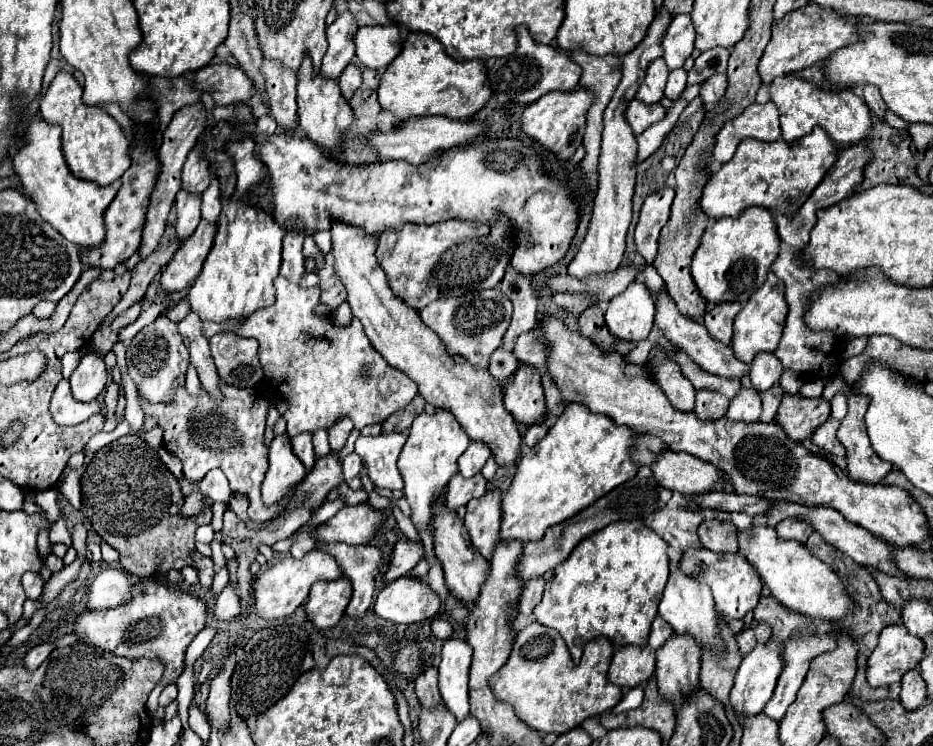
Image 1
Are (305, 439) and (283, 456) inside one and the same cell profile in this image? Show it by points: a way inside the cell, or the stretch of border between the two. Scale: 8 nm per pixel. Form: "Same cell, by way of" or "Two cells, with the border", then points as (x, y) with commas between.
Two cells, with the border (291, 437), (291, 447), (293, 448), (294, 454), (300, 459), (300, 462), (304, 464), (307, 471)

